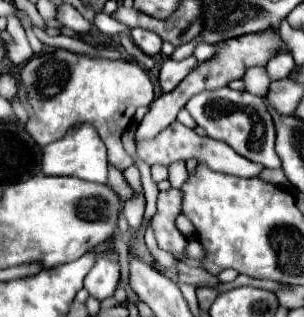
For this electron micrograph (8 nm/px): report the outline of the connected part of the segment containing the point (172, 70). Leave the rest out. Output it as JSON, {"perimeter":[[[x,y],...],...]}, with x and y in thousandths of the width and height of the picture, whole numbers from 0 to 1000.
{"perimeter":[[[622,177],[595,196],[582,189],[543,189],[536,196],[536,215],[530,215],[530,233],[523,233],[523,265],[530,265],[530,284],[536,290],[563,290],[641,208],[648,208],[648,183],[641,177]]]}

